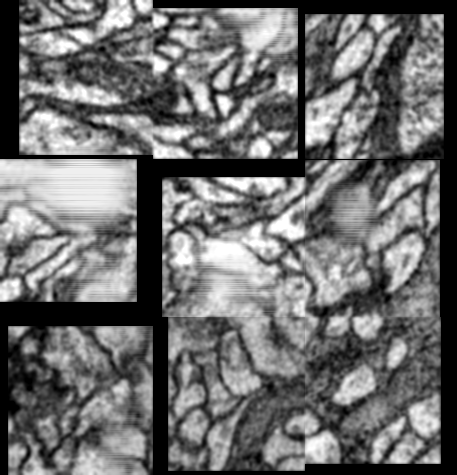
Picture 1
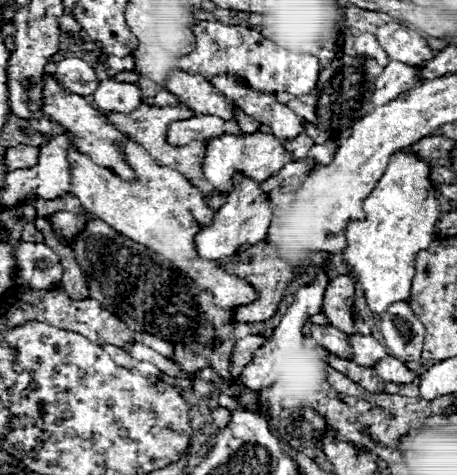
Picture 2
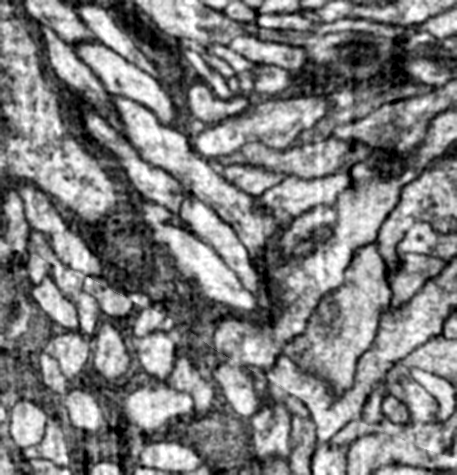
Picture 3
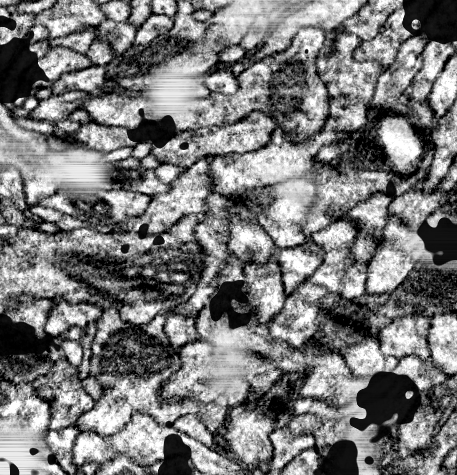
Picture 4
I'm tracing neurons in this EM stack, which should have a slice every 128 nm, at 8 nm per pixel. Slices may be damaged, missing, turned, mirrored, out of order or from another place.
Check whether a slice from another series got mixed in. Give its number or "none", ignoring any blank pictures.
2

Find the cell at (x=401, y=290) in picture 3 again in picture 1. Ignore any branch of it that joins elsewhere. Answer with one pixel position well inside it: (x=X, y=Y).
(x=79, y=363)

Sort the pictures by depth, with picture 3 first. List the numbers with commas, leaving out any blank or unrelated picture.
3, 1, 4

